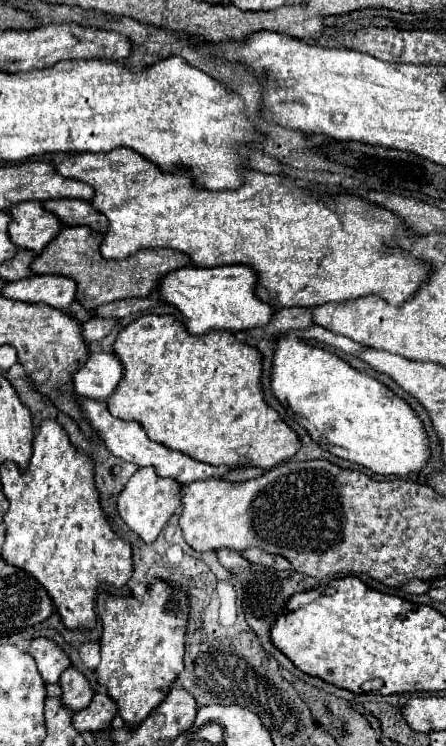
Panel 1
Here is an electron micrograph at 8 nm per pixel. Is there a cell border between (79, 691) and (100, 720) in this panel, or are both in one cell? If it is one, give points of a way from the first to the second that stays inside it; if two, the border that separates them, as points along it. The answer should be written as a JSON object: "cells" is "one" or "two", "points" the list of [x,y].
{"cells":"two","points":[[73,712],[86,709],[86,707],[88,707],[88,705],[90,704],[90,701],[92,701],[92,697],[94,697],[96,691]]}

